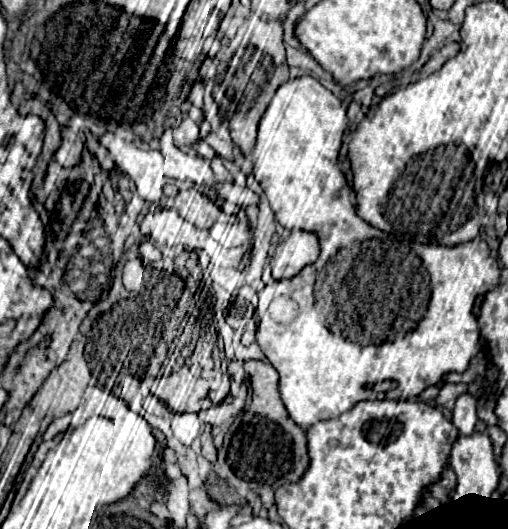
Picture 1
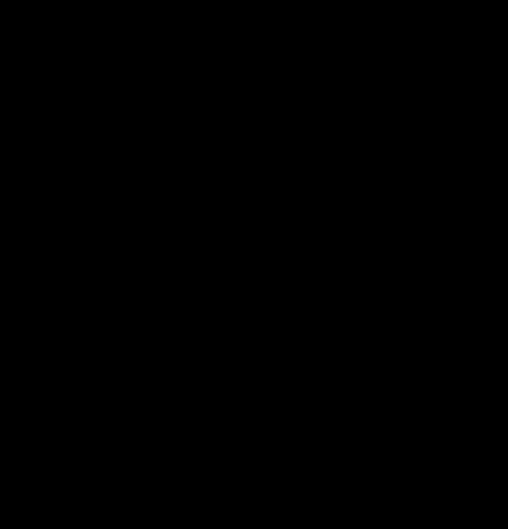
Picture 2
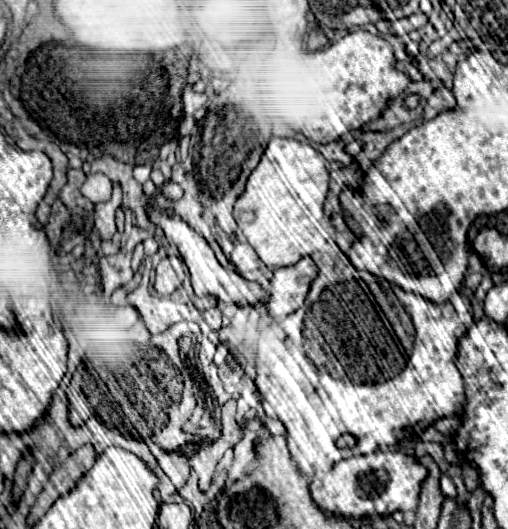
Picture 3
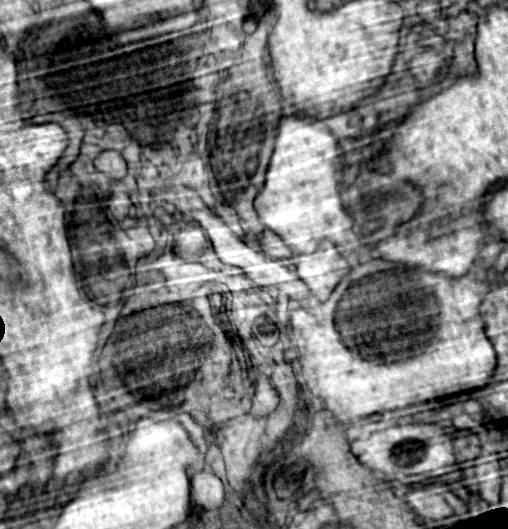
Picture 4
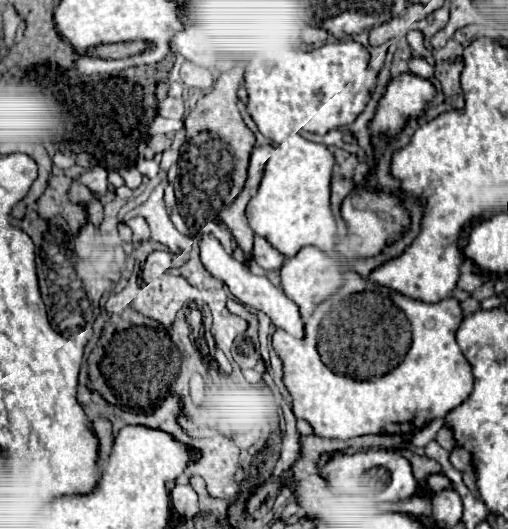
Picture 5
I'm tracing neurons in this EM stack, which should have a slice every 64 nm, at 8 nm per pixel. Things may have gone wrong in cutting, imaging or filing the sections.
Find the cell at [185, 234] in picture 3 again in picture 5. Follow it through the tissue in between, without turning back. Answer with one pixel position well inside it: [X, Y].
[257, 292]

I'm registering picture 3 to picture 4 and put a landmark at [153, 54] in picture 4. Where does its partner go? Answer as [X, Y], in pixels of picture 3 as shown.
[130, 73]

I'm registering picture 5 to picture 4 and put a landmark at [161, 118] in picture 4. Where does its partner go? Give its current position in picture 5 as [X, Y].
[129, 146]

